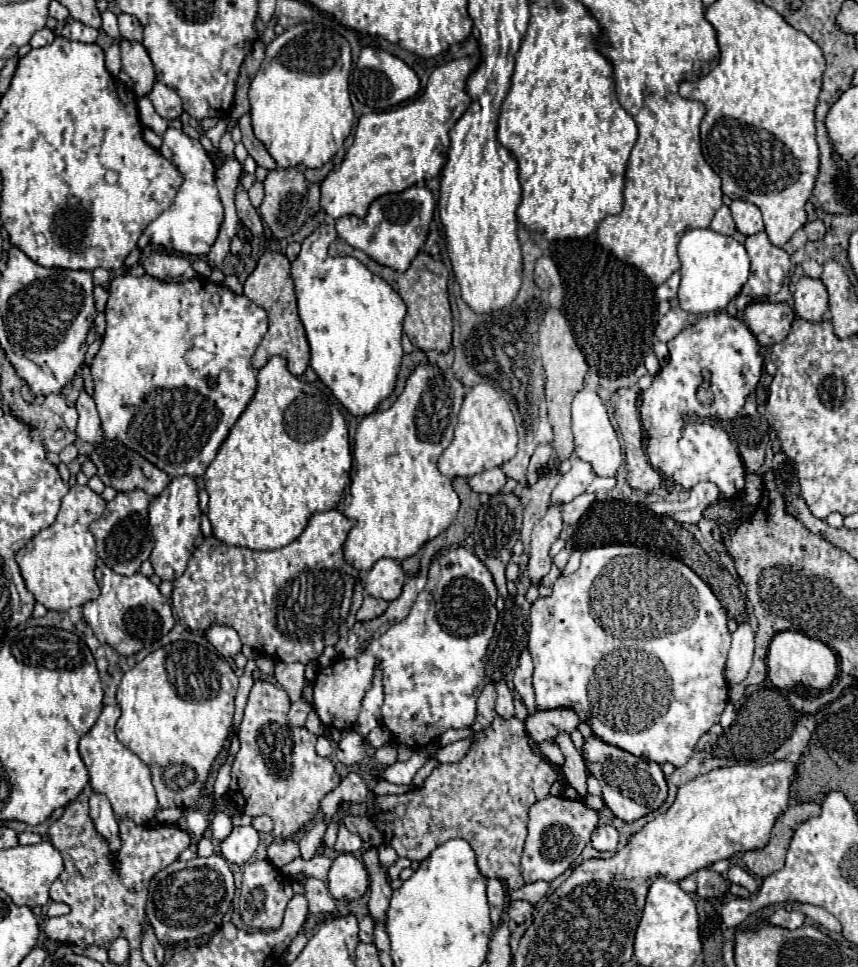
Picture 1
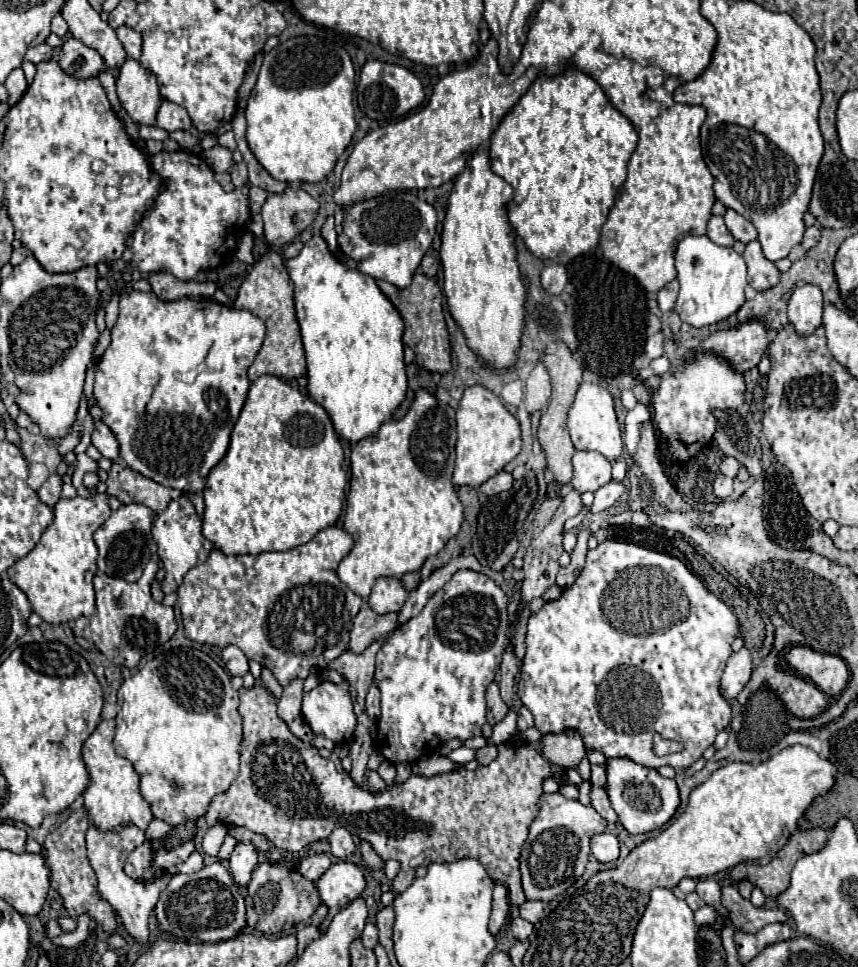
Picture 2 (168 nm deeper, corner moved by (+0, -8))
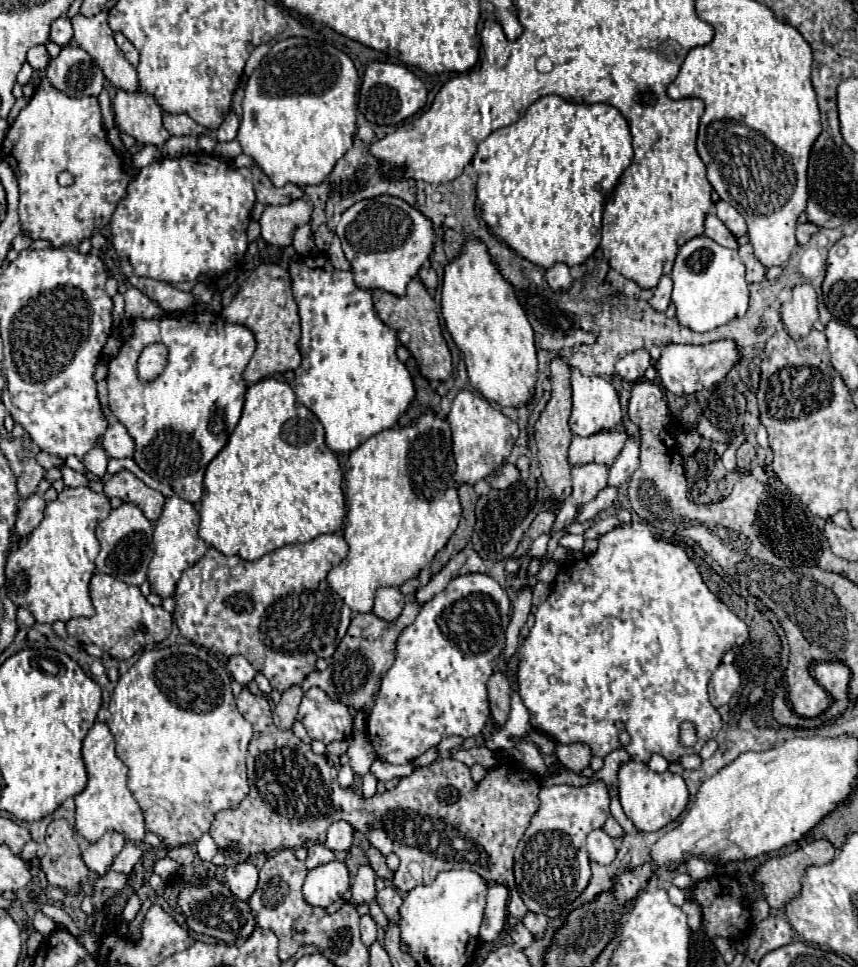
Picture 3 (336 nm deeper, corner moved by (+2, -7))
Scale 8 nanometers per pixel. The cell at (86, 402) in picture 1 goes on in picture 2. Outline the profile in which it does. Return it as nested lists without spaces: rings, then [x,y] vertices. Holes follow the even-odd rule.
[[[95,420],[95,422],[93,422],[91,444],[101,452],[103,458],[109,458],[109,460],[117,460],[117,458],[119,458],[119,446],[117,446],[117,440],[115,440],[113,432],[109,430],[109,426],[103,424],[101,420]]]

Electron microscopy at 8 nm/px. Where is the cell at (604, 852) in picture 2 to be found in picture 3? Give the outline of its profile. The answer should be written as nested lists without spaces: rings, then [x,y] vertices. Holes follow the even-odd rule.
[[[597,829],[597,831],[591,831],[587,837],[587,853],[591,861],[599,865],[609,865],[615,859],[617,849],[613,839],[603,829]]]

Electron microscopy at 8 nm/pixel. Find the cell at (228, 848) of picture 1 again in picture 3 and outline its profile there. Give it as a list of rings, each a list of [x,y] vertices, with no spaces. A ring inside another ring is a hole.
[[[237,863],[233,867],[227,867],[225,871],[229,889],[239,897],[241,901],[249,901],[251,893],[255,891],[255,885],[259,881],[259,871],[253,863]]]

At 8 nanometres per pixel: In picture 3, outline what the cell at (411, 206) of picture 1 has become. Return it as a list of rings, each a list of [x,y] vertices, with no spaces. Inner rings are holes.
[[[389,195],[363,199],[351,205],[341,215],[335,233],[341,239],[347,261],[351,263],[355,283],[361,289],[383,289],[397,297],[403,297],[407,283],[417,275],[433,251],[431,221],[403,199]]]

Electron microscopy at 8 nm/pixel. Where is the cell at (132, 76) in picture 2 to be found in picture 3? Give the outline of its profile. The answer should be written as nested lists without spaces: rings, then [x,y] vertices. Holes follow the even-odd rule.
[[[117,91],[113,99],[113,111],[119,131],[135,137],[137,143],[141,145],[161,147],[171,137],[161,123],[163,117],[161,107],[155,103],[153,95],[145,91],[139,93]]]

